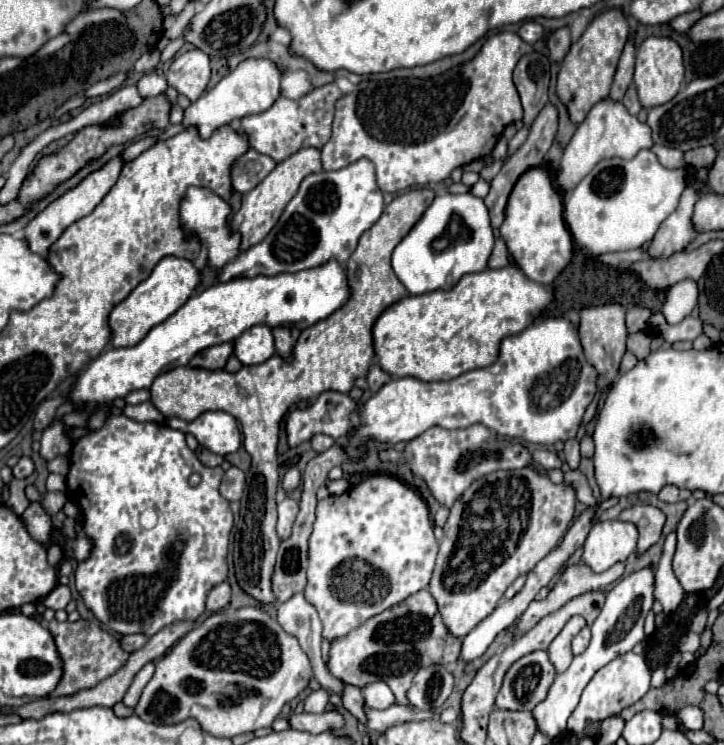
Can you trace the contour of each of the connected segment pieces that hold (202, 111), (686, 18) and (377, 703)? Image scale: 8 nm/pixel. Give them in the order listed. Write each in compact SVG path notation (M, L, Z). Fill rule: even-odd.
M246 59L246 61L242 61L234 71L230 71L226 77L222 77L214 89L206 91L198 101L194 101L184 111L184 121L182 121L184 129L194 127L194 129L198 129L198 135L202 139L208 139L218 127L230 125L234 119L264 113L280 97L282 75L284 73L270 59Z
M694 9L694 11L690 11L690 13L684 13L682 17L674 17L674 21L670 21L668 25L670 25L670 29L676 31L676 33L686 33L700 17L702 17L702 11Z
M374 681L374 685L364 685L362 687L366 705L372 709L388 709L394 705L394 693L384 681Z

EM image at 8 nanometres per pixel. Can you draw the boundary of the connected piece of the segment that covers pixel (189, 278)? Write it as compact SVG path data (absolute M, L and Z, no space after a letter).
M164 257L150 277L142 281L122 303L118 303L110 311L110 329L112 329L112 347L132 347L140 343L148 331L160 323L164 323L170 315L174 315L194 293L194 289L200 285L202 277L200 271L194 267L190 259L180 257Z

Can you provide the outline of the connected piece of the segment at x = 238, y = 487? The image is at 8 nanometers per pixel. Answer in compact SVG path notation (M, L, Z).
M230 467L220 483L220 493L228 501L238 501L242 497L242 491L244 491L244 471L240 471L238 467Z

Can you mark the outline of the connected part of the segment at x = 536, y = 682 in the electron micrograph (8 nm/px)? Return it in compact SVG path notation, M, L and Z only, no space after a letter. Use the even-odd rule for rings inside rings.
M538 649L520 657L504 675L496 707L500 709L534 709L544 697L556 677L554 665L550 665L548 651Z

